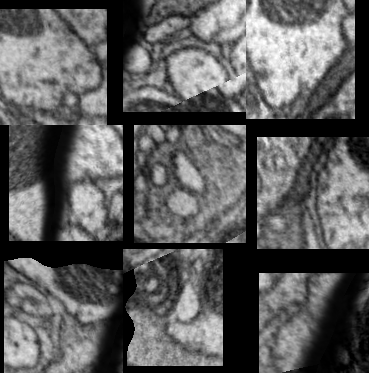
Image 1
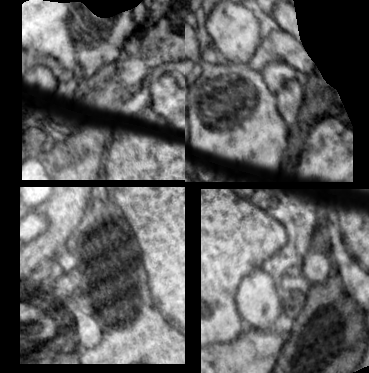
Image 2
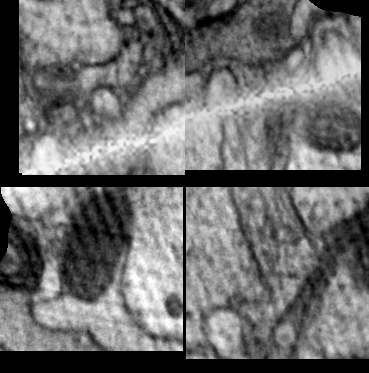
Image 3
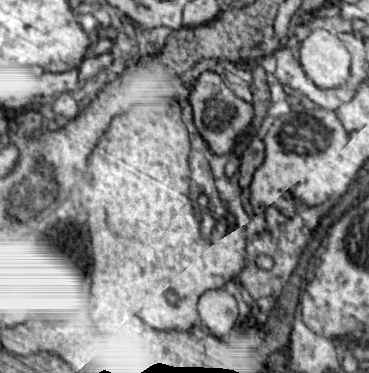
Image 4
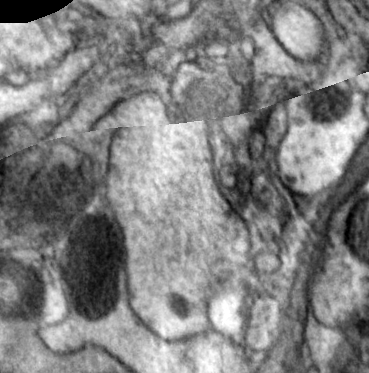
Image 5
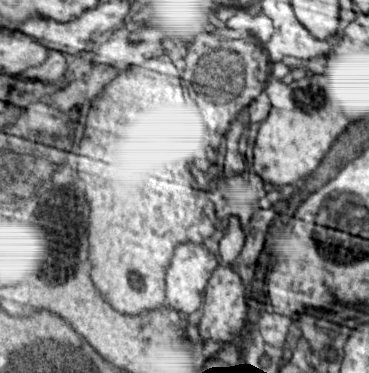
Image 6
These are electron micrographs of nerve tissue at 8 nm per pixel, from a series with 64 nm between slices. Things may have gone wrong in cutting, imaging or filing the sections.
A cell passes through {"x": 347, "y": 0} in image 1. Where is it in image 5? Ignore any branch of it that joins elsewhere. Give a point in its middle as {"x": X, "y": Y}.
{"x": 350, "y": 65}

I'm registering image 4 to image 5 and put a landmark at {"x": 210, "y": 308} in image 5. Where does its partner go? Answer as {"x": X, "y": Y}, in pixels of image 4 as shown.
{"x": 199, "y": 300}

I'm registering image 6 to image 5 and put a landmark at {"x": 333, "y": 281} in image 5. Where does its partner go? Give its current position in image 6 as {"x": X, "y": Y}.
{"x": 295, "y": 274}

